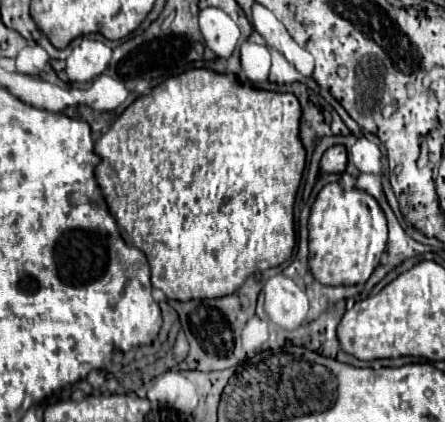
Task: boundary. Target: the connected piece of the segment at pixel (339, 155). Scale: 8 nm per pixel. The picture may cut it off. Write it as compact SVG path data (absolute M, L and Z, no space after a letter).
M331 146L321 158L321 168L325 172L341 174L341 172L345 172L345 166L347 166L347 150L345 150L345 146Z

